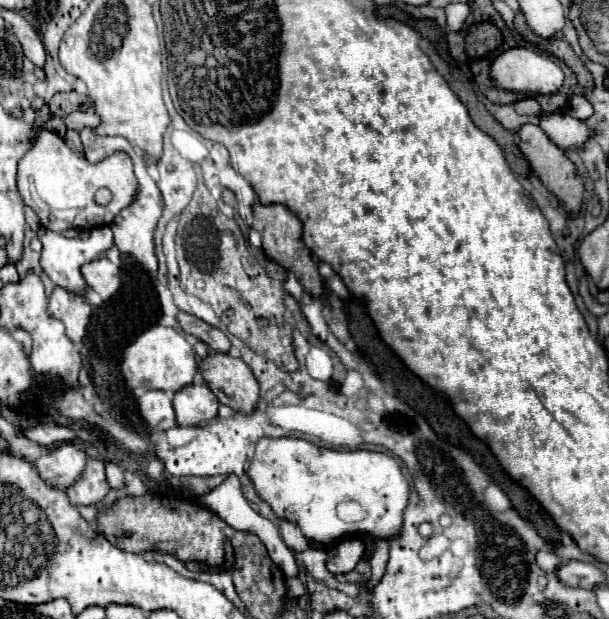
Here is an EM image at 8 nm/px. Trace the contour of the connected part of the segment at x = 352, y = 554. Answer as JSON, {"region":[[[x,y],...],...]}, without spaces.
{"region":[[[342,540],[340,546],[332,548],[332,556],[328,556],[326,568],[330,574],[340,576],[340,574],[348,574],[354,570],[354,566],[358,564],[358,560],[364,556],[364,542],[362,540]]]}

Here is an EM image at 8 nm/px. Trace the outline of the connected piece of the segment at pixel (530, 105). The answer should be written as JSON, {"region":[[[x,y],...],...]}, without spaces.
{"region":[[[526,98],[522,102],[516,102],[514,104],[514,110],[518,114],[526,114],[526,116],[540,116],[542,110],[540,110],[540,104],[536,102],[536,98]]]}

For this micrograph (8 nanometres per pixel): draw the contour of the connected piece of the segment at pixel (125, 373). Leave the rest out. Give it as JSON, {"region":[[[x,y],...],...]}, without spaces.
{"region":[[[154,324],[152,328],[144,330],[140,336],[136,336],[136,340],[124,346],[120,354],[120,374],[130,390],[144,388],[144,390],[176,392],[192,384],[196,372],[198,372],[196,354],[186,342],[186,336],[174,328],[166,328],[160,324]]]}

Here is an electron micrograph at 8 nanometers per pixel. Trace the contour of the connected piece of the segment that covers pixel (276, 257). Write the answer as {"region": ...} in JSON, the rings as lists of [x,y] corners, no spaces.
{"region":[[[258,198],[254,200],[254,224],[252,228],[258,230],[262,234],[262,248],[266,252],[266,256],[274,262],[278,262],[280,266],[284,266],[286,270],[292,270],[296,274],[296,278],[302,282],[304,290],[308,294],[312,294],[312,298],[318,298],[322,292],[324,292],[324,284],[322,284],[322,278],[316,270],[316,264],[312,260],[312,256],[308,254],[308,248],[302,240],[302,222],[298,220],[296,214],[292,214],[286,206],[282,204],[260,204]]]}

